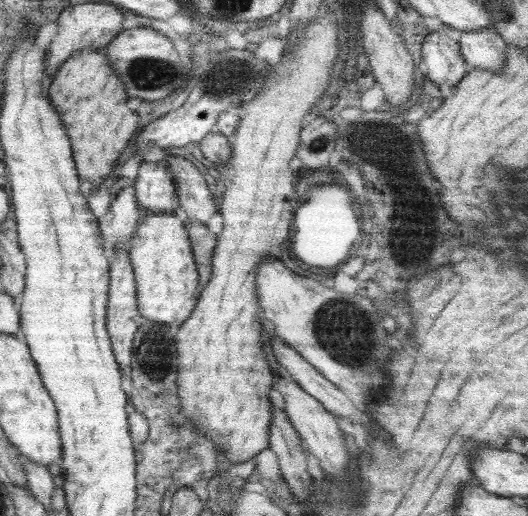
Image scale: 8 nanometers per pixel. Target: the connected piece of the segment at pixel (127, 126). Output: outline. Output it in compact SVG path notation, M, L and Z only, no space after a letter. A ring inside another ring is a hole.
M104 50L74 52L52 76L47 96L69 136L67 141L71 144L79 180L97 188L103 179L115 177L115 160L125 150L139 122L137 114L127 108L127 93L111 70Z

